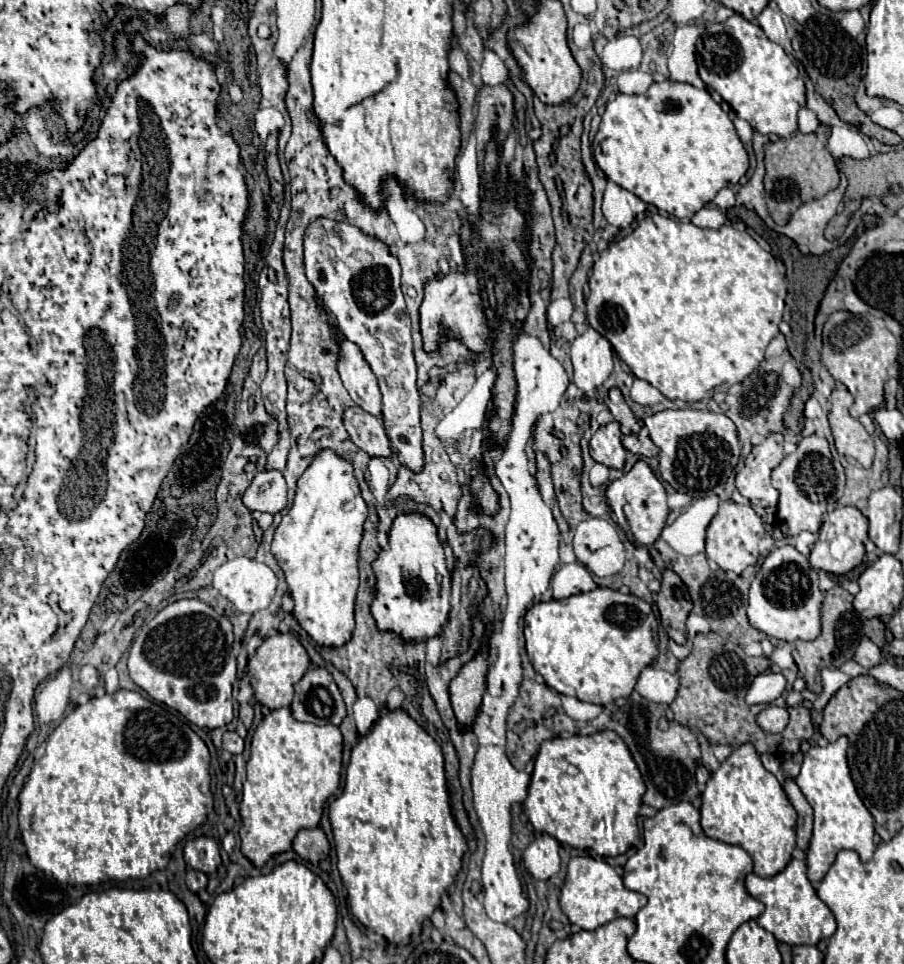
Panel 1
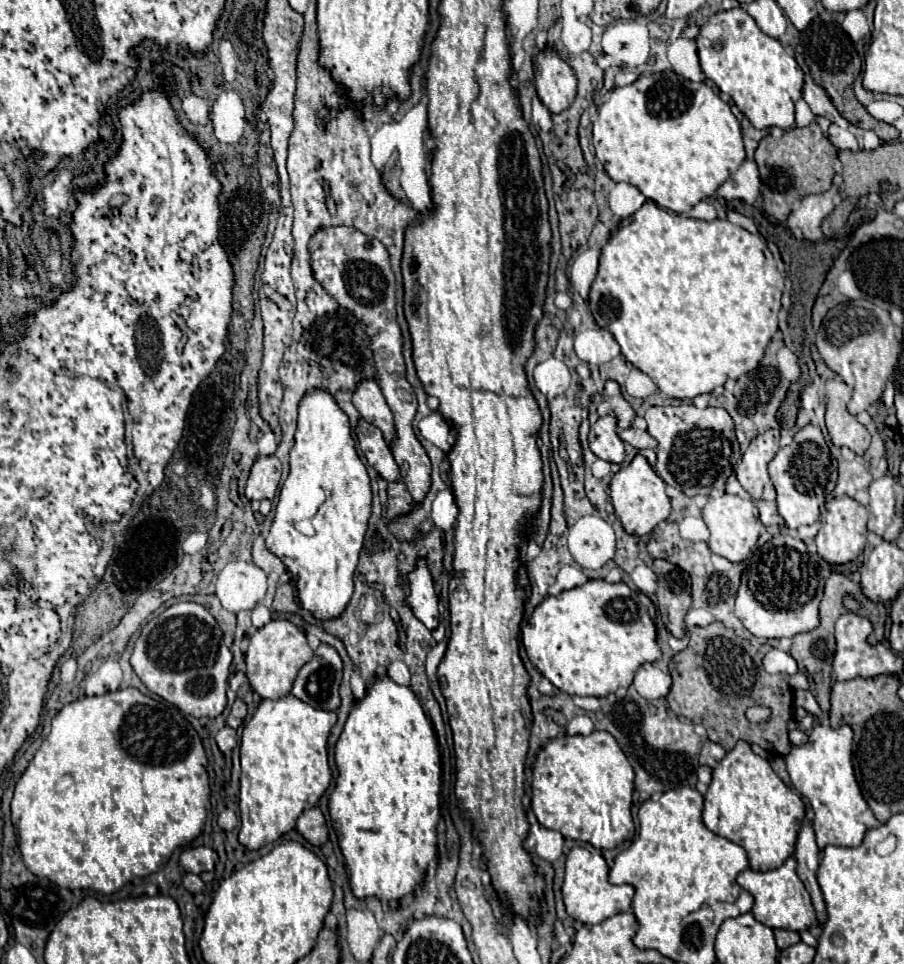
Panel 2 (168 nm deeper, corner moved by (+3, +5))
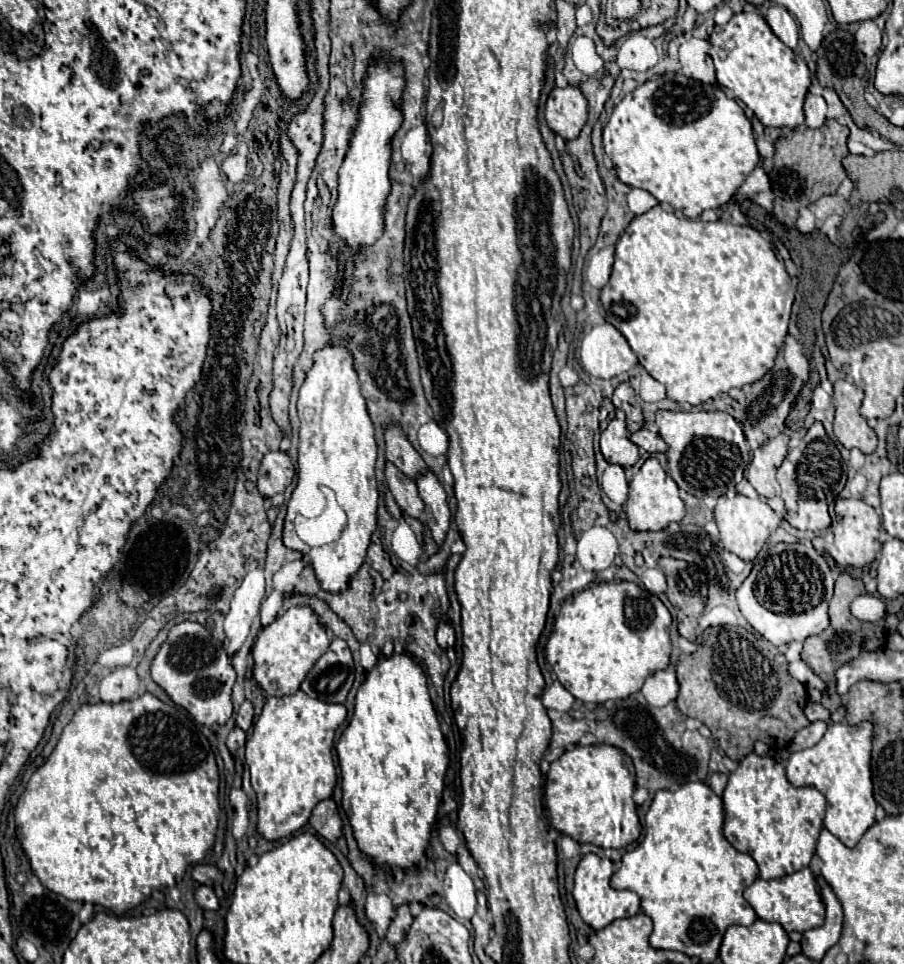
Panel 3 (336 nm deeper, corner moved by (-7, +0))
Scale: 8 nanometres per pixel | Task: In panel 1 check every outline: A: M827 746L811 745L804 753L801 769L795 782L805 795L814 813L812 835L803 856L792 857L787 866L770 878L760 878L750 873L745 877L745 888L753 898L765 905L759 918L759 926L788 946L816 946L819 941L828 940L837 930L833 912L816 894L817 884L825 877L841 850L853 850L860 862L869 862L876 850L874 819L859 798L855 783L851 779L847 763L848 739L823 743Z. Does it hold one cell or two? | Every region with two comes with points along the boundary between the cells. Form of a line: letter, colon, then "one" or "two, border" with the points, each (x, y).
A: two, border (804, 857), (806, 876), (815, 884)

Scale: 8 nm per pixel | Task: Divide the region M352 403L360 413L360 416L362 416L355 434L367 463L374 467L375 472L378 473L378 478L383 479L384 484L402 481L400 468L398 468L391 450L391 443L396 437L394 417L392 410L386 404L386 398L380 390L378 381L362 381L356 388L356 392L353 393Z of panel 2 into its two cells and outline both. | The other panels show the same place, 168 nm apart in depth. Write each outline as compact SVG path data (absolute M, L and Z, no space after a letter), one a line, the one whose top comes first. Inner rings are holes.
M362 381L353 393L352 403L361 418L364 418L364 421L371 424L373 428L377 428L384 437L385 444L391 446L396 437L394 417L392 410L386 404L386 398L380 390L378 381Z
M361 418L355 434L367 463L374 467L378 478L383 479L384 484L402 481L402 474L392 455L391 446L385 444L381 432Z

